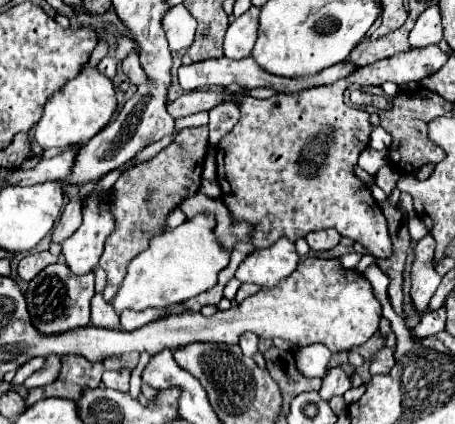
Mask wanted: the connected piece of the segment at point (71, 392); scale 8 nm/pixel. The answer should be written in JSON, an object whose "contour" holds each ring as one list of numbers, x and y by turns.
{"contour":[[138,353,120,355,118,359,106,359,102,363,88,363,84,357,68,355,62,359,62,373,56,383,46,387,36,387,28,391,28,407,38,399,46,397,64,397,64,399,80,399,86,389,96,389,100,385,100,377,108,369,134,369,138,365]]}

